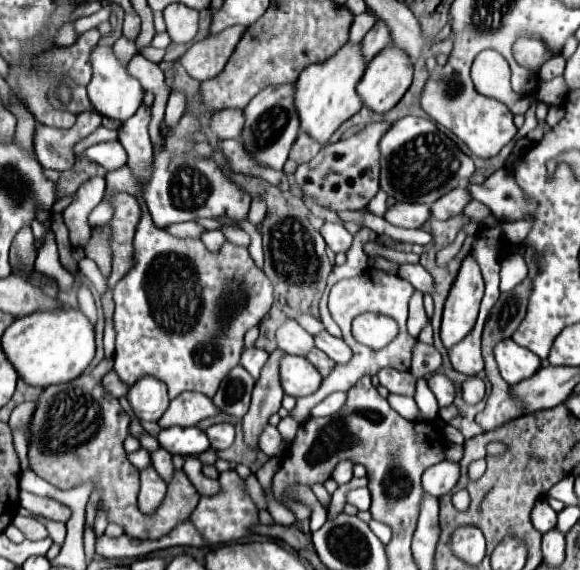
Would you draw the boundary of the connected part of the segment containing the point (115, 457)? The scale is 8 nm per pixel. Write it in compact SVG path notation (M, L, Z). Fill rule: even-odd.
M105 358L89 374L81 374L71 382L55 384L43 390L31 424L29 464L35 474L61 490L71 490L95 478L99 482L97 488L101 490L101 500L107 506L109 522L121 524L125 528L125 534L133 538L159 538L165 536L173 526L189 518L201 496L197 494L185 472L177 470L159 510L153 516L139 512L139 470L127 460L127 452L123 450L123 440L129 434L131 418L121 408L119 400L107 394L101 384L101 378L111 368L113 360Z

